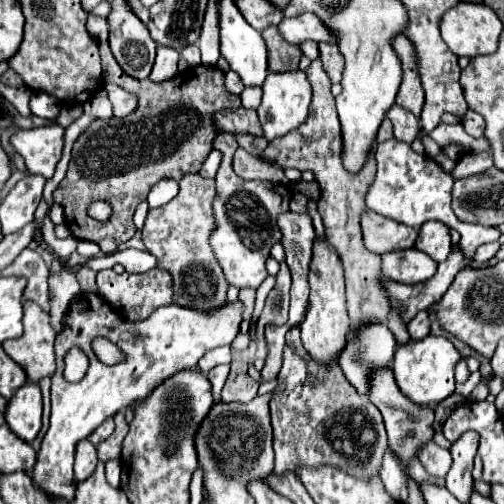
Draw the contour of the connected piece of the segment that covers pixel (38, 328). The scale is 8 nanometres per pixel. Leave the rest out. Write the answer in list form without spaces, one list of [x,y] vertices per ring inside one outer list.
[[[25,301],[23,313],[23,335],[5,341],[3,349],[25,369],[29,381],[39,381],[55,371],[55,331],[49,325],[49,315],[43,313],[37,303]]]

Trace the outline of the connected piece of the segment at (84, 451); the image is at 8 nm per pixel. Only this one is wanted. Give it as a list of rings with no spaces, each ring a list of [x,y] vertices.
[[[81,439],[75,449],[75,479],[85,481],[87,477],[93,475],[95,467],[97,467],[97,451],[87,439]]]

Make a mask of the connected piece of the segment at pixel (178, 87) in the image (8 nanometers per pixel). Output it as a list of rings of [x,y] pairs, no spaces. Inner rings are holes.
[[[99,43],[99,51],[101,51],[101,65],[103,65],[103,79],[105,83],[115,83],[119,87],[123,87],[125,91],[133,93],[139,99],[137,109],[123,117],[123,119],[101,119],[91,123],[75,141],[73,145],[73,159],[69,163],[67,175],[65,179],[59,183],[59,187],[53,193],[55,203],[61,203],[65,207],[65,223],[71,231],[73,237],[77,239],[87,239],[97,243],[103,253],[115,253],[117,247],[121,243],[125,243],[127,239],[133,237],[133,233],[137,231],[137,227],[133,225],[133,211],[137,207],[137,203],[141,203],[143,199],[147,199],[149,189],[159,181],[159,179],[175,179],[179,181],[185,173],[193,173],[199,171],[203,161],[207,159],[207,155],[213,149],[213,141],[217,137],[217,127],[213,121],[213,115],[219,113],[221,109],[229,109],[229,107],[241,107],[241,97],[233,95],[225,89],[225,81],[223,81],[223,71],[219,67],[191,67],[183,73],[179,73],[177,77],[155,85],[151,79],[133,79],[129,77],[119,63],[115,61],[115,57],[111,55],[109,43]],[[95,201],[105,201],[113,207],[113,213],[107,221],[97,221],[91,219],[87,209],[91,207],[91,203]]]

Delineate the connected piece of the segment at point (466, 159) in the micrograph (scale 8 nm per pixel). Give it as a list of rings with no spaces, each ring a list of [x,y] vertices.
[[[489,151],[483,153],[461,153],[461,161],[455,163],[455,169],[451,171],[453,179],[471,177],[477,173],[483,173],[485,169],[493,167],[493,157]]]

